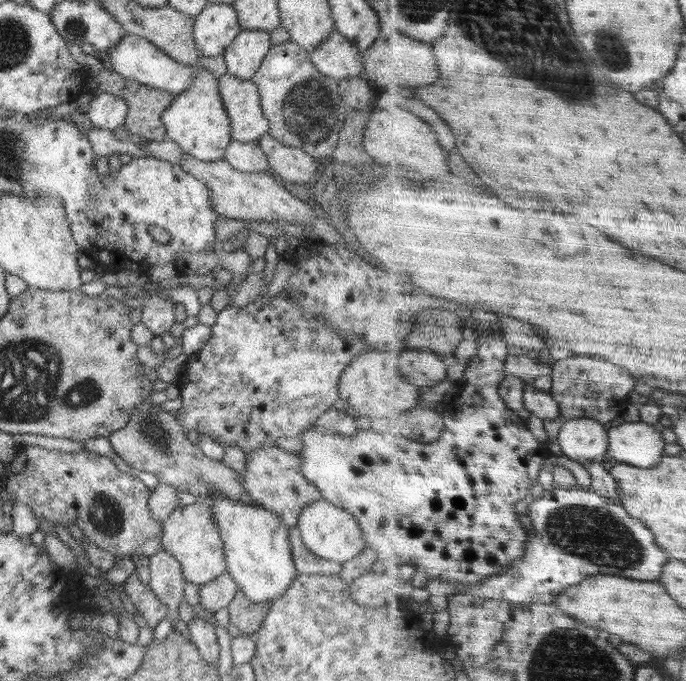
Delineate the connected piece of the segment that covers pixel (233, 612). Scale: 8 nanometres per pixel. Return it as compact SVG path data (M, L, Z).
M239 590L228 606L229 622L237 626L242 633L252 636L256 630L260 630L270 605L271 601L252 602Z

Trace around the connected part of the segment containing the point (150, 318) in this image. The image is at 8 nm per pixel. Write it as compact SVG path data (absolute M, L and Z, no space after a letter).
M151 293L151 300L143 302L141 308L141 322L154 336L160 337L176 324L174 314L174 303L170 298L162 297Z

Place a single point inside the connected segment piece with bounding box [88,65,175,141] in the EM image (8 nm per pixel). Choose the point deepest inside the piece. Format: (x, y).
(145, 104)

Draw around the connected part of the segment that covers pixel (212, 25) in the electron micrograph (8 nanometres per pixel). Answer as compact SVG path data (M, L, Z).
M209 3L194 17L192 37L201 56L217 56L223 54L241 30L232 5Z

